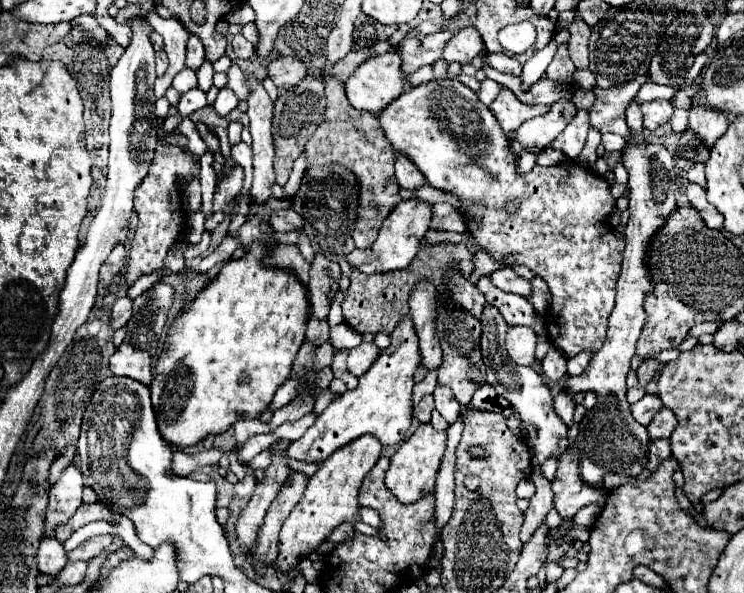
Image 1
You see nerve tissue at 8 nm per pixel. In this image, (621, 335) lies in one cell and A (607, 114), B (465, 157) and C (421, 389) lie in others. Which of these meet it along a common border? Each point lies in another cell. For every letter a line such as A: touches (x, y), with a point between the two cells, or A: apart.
A: touches (626, 121)
B: touches (615, 295)
C: apart

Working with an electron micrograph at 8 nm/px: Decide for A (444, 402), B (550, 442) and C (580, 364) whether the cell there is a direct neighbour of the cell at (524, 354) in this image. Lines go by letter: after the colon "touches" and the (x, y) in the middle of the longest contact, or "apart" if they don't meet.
A: apart
B: touches (507, 352)
C: apart

